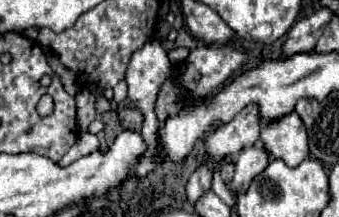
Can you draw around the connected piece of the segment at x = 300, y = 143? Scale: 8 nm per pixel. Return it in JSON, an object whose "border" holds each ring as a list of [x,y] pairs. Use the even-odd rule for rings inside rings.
{"border":[[[293,112],[275,122],[261,126],[261,140],[273,158],[281,158],[287,166],[299,166],[307,156],[307,132],[301,118]]]}

